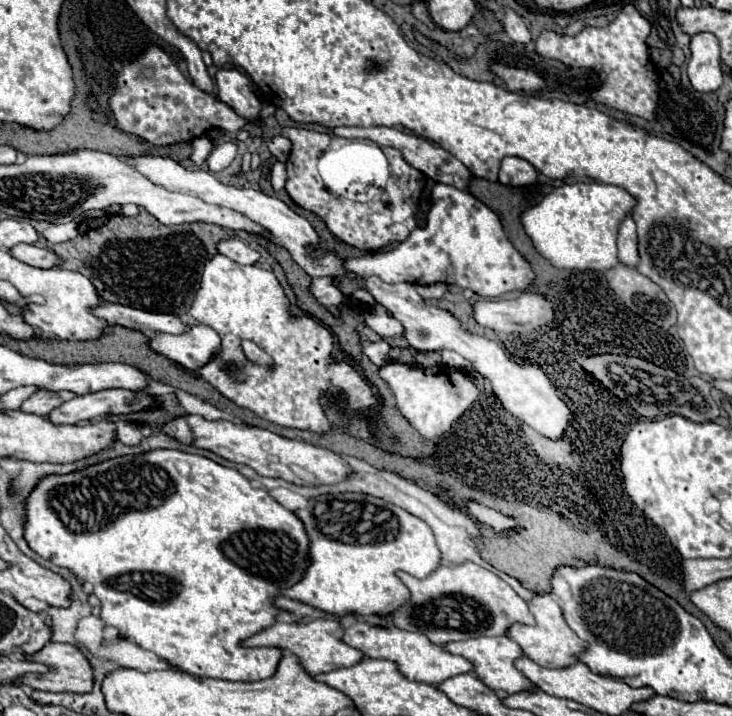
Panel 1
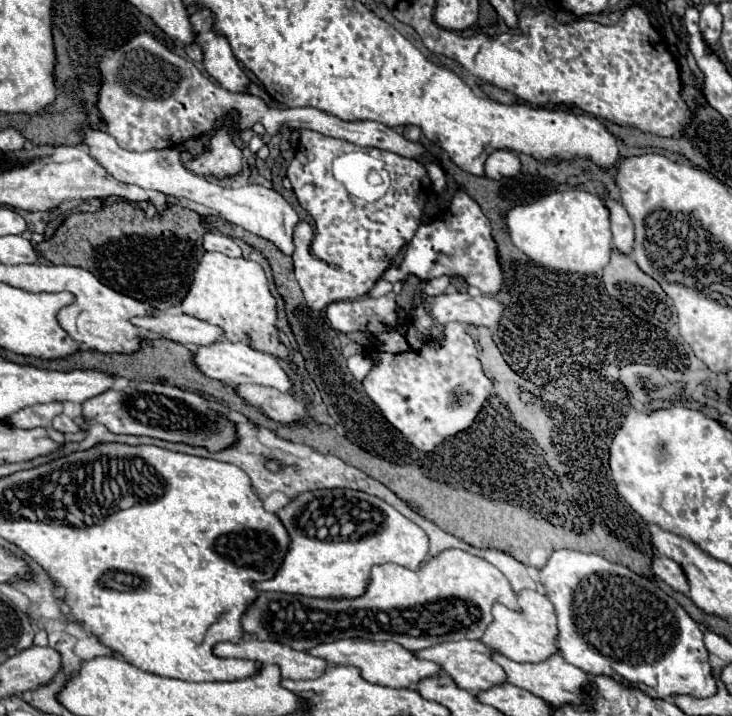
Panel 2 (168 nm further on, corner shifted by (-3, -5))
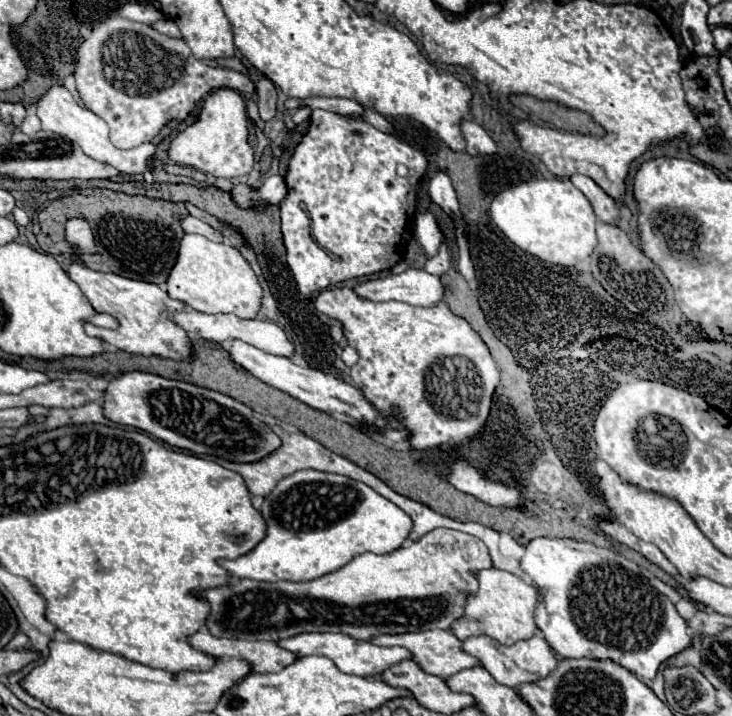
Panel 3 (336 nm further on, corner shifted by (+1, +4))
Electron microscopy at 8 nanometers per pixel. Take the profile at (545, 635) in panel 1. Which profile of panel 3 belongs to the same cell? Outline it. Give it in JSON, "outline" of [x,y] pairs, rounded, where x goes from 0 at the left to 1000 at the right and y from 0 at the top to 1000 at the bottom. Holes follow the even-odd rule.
{"outline":[[[676,792],[652,800],[652,811],[654,811],[652,828],[638,828],[633,859],[624,867],[619,867],[613,878],[624,892],[633,895],[643,887],[668,887],[684,901],[701,901],[734,884],[734,873],[728,865],[734,823],[725,811]]]}

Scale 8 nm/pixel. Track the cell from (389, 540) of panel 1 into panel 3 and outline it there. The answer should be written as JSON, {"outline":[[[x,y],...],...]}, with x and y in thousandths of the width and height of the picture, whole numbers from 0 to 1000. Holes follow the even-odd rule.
{"outline":[[[414,655],[414,658],[406,658],[406,661],[400,661],[400,663],[389,666],[389,669],[384,669],[384,672],[378,675],[378,680],[373,683],[373,689],[367,689],[367,691],[362,694],[362,700],[359,700],[354,716],[357,716],[357,722],[362,725],[365,747],[351,758],[351,764],[346,764],[340,772],[329,775],[329,778],[324,778],[324,781],[299,781],[299,784],[296,784],[316,806],[324,806],[324,809],[335,809],[335,806],[337,806],[337,809],[348,809],[348,811],[384,811],[384,809],[389,809],[389,811],[425,811],[425,809],[433,809],[433,806],[439,806],[439,803],[447,803],[447,800],[455,800],[455,797],[466,795],[469,789],[474,789],[480,781],[485,781],[488,775],[493,775],[493,772],[499,772],[499,770],[520,772],[520,775],[523,775],[523,772],[534,772],[534,770],[545,767],[545,764],[551,761],[551,756],[556,753],[556,747],[559,747],[559,742],[561,742],[561,733],[564,733],[561,722],[559,722],[553,714],[548,714],[548,711],[545,711],[542,705],[537,705],[531,697],[526,697],[526,694],[520,694],[518,689],[512,689],[504,677],[499,677],[499,675],[493,675],[493,672],[485,672],[485,669],[477,669],[477,666],[471,666],[471,663],[441,661],[441,658],[430,658],[430,655]]]}

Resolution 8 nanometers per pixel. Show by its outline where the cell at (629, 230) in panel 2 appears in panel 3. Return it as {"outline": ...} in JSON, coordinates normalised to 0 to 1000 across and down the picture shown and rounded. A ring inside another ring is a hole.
{"outline":[[[780,244],[777,247],[780,256],[805,278],[813,300],[827,309],[827,311],[835,311],[835,314],[843,314],[843,306],[846,306],[846,292],[843,292],[843,284],[802,244]]]}

